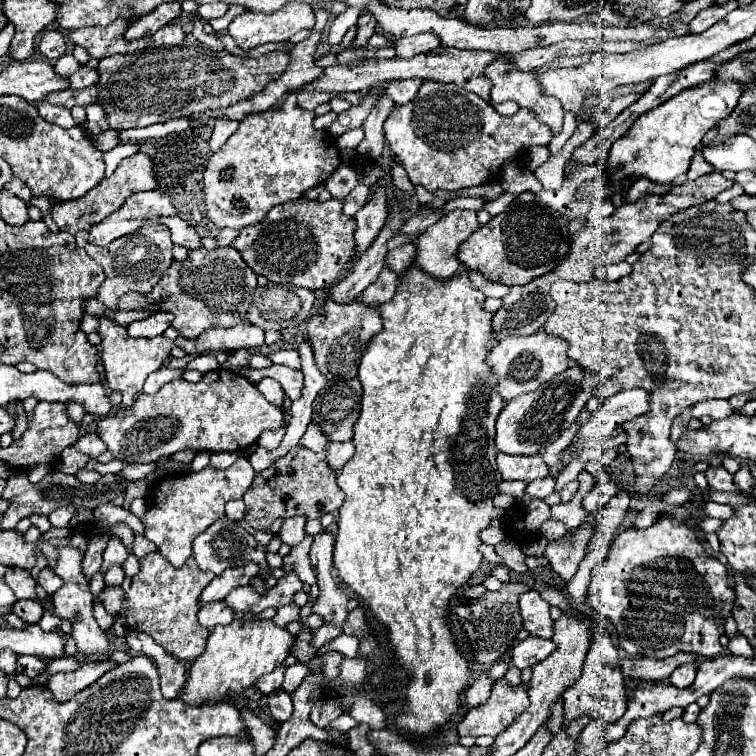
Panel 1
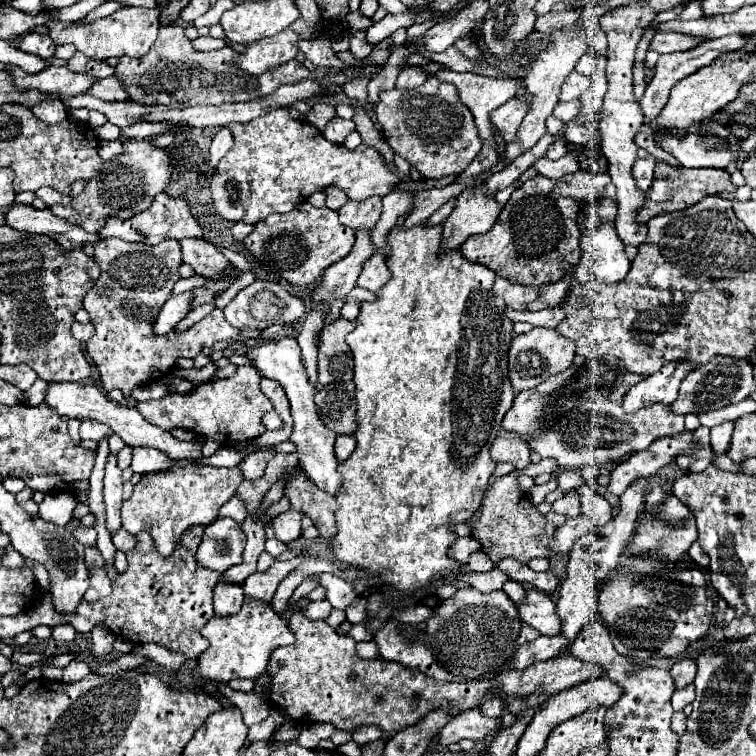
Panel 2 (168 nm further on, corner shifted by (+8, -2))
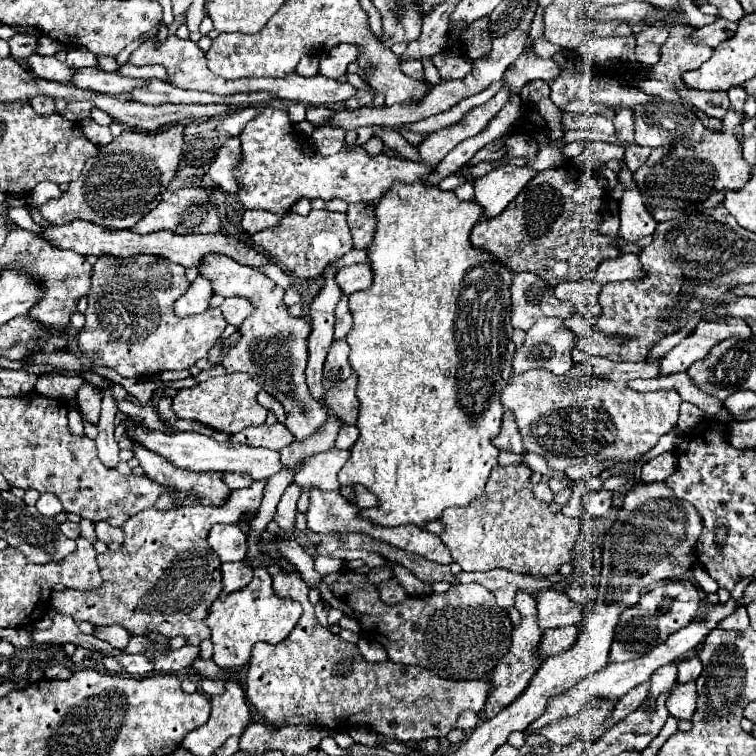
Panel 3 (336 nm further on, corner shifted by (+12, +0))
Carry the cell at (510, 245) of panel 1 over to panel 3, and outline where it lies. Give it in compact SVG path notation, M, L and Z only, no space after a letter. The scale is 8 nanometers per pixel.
M572 163L538 173L498 217L482 219L474 225L470 235L472 245L496 255L510 271L536 273L552 287L558 285L560 281L578 281L590 277L592 273L596 273L602 261L620 255L618 241L614 237L600 233L602 205L608 197L608 189L598 183L596 175L598 175L596 167L580 167Z

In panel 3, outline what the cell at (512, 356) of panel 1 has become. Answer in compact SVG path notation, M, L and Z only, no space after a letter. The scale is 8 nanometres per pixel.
M540 317L528 331L524 345L514 355L514 371L548 369L564 375L572 367L574 333L558 317Z

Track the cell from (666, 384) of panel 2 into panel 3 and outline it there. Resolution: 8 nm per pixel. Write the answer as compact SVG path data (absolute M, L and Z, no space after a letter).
M726 317L720 321L700 321L684 341L680 341L664 359L660 367L660 375L670 375L670 373L680 373L688 371L688 367L704 359L708 351L724 341L726 337L740 335L740 337L750 337L752 331L746 325L744 319L740 317Z

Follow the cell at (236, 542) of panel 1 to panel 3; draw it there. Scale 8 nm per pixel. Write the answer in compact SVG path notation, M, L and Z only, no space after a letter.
M214 525L208 543L222 563L226 561L244 561L244 553L248 551L246 535L238 525Z

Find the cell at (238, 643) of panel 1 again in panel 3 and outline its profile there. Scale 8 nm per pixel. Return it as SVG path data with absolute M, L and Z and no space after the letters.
M266 567L254 569L254 579L248 587L236 593L222 593L206 617L206 625L212 629L214 663L226 671L238 671L250 661L250 651L256 641L284 641L296 627L302 615L302 607L294 599L282 599L272 589L272 579Z

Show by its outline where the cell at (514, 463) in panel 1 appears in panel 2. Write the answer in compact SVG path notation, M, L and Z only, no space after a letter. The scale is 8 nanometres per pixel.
M504 431L498 433L490 447L490 455L496 463L512 463L516 469L524 469L530 465L530 449L518 435L508 435Z

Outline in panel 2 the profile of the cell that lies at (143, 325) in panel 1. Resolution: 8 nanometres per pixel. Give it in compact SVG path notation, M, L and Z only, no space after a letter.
M186 291L182 295L172 295L164 303L162 311L158 311L158 317L156 317L154 325L152 325L154 335L166 335L166 333L170 333L174 329L174 325L188 315L190 301L192 301L192 291Z

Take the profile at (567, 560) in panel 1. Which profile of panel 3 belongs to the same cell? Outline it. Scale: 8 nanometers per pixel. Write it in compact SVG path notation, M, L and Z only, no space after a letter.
M598 489L598 491L586 491L584 493L584 507L588 513L588 521L596 519L600 515L606 515L608 509L612 507L612 493L608 489Z

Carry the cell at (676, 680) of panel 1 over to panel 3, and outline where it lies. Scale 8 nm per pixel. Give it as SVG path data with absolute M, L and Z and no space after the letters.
M698 657L686 659L678 665L678 683L688 683L688 681L696 681L698 675L702 673L702 663Z

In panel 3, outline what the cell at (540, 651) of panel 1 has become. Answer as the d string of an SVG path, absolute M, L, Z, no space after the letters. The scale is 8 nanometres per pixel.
M578 625L544 631L542 641L540 641L540 647L538 647L538 655L540 655L540 657L548 657L548 655L562 653L564 649L572 647L572 643L576 641L578 633L580 633L580 627L578 627Z

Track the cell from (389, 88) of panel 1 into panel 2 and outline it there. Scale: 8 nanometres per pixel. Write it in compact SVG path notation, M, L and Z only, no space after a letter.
M408 67L398 75L396 89L414 89L414 87L422 85L426 79L428 79L428 75L422 73L418 67Z

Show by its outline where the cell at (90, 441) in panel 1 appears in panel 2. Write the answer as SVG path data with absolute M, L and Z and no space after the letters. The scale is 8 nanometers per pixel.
M82 421L80 425L80 437L82 439L90 439L90 441L100 441L102 437L112 435L112 429L104 423L96 423L96 421Z

